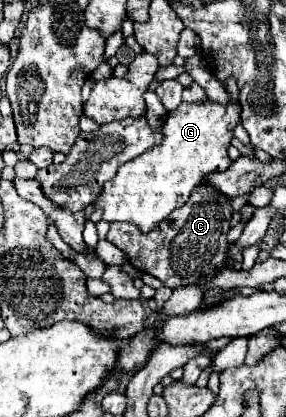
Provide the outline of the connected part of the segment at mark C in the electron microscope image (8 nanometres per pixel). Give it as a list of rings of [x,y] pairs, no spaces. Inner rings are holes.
[[[200,184],[186,202],[186,206],[174,210],[170,218],[162,220],[148,234],[142,234],[136,226],[130,226],[128,222],[114,222],[110,224],[108,240],[126,252],[134,268],[152,274],[168,288],[178,288],[224,264],[228,250],[226,234],[230,230],[230,218],[230,198],[222,198],[222,194],[214,194],[214,190],[206,190],[206,186]]]

